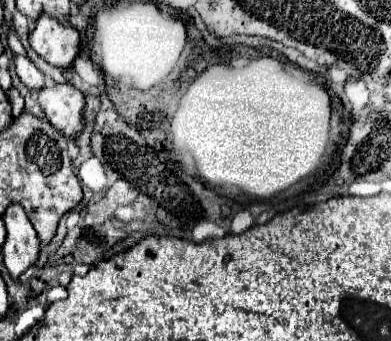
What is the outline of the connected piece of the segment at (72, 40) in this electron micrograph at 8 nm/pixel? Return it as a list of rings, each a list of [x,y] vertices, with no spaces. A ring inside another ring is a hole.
[[[42,14],[30,34],[30,46],[48,64],[68,68],[80,54],[80,36],[70,24],[60,24],[56,18]]]

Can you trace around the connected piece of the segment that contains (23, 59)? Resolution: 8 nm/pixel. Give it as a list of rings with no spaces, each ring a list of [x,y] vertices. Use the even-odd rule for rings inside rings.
[[[13,54],[13,61],[18,77],[28,90],[36,90],[38,92],[44,86],[48,86],[46,76],[30,62],[28,56]]]

